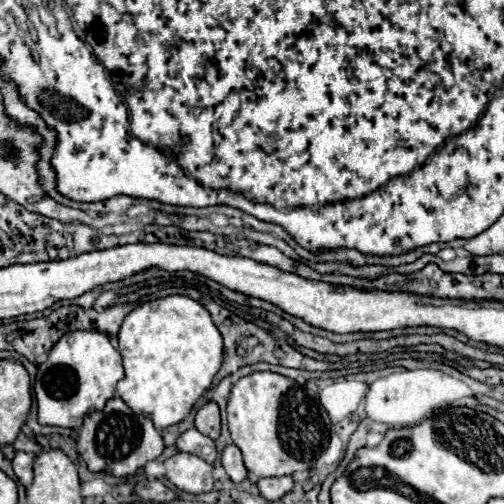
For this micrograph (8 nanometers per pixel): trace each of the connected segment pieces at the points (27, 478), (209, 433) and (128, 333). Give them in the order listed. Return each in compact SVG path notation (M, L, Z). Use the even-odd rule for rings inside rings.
M22 451L16 453L16 457L12 459L14 473L24 487L32 485L32 463L34 463L34 455L28 455L28 453L22 453Z
M208 401L196 413L196 429L202 431L210 439L218 439L220 435L220 411L214 401Z
M182 295L154 299L136 307L130 315L126 315L118 339L126 375L118 381L116 393L134 413L152 417L158 431L180 423L190 413L194 403L212 385L212 379L222 365L222 335L212 323L210 313L200 303Z

